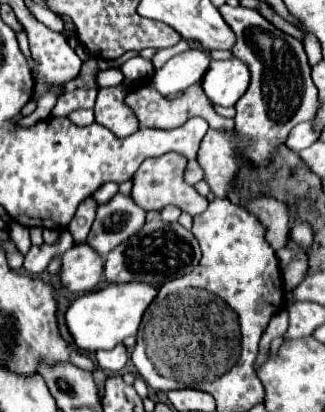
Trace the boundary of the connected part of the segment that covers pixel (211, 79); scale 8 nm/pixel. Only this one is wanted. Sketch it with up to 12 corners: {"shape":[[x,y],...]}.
{"shape":[[212,60],[202,88],[212,104],[234,106],[250,84],[248,66]]}

